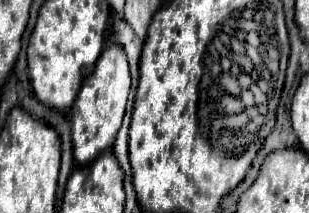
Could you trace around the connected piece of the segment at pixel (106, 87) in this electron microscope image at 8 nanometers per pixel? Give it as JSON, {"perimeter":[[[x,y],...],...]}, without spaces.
{"perimeter":[[[107,44],[95,62],[93,72],[85,78],[79,88],[79,94],[69,110],[71,114],[71,140],[73,140],[73,156],[77,164],[89,164],[97,154],[105,152],[113,146],[115,134],[121,128],[121,120],[125,114],[125,104],[131,88],[127,54],[119,44]]]}

